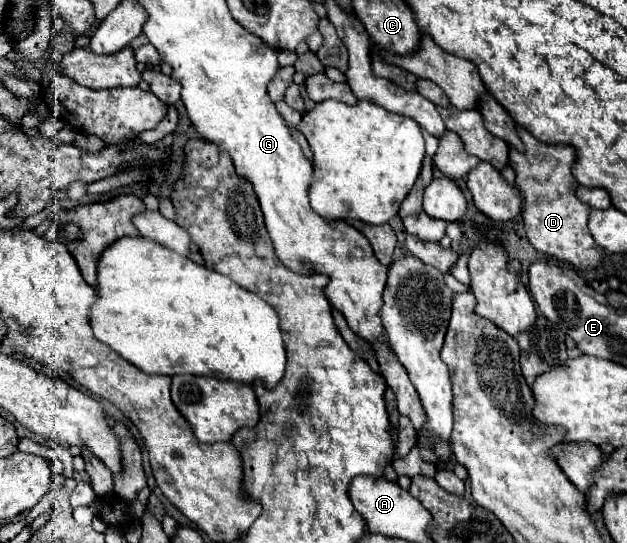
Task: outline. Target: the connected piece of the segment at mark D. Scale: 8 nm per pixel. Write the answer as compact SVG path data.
M525 128L519 130L521 140L525 142L525 154L515 148L509 150L509 164L517 172L517 188L523 194L523 224L531 246L543 254L549 254L557 260L563 260L577 270L597 270L603 266L605 250L593 240L587 222L591 208L583 204L577 196L577 184L565 188L565 180L575 180L571 166L575 164L577 152L573 146L565 144L543 144L535 140Z

